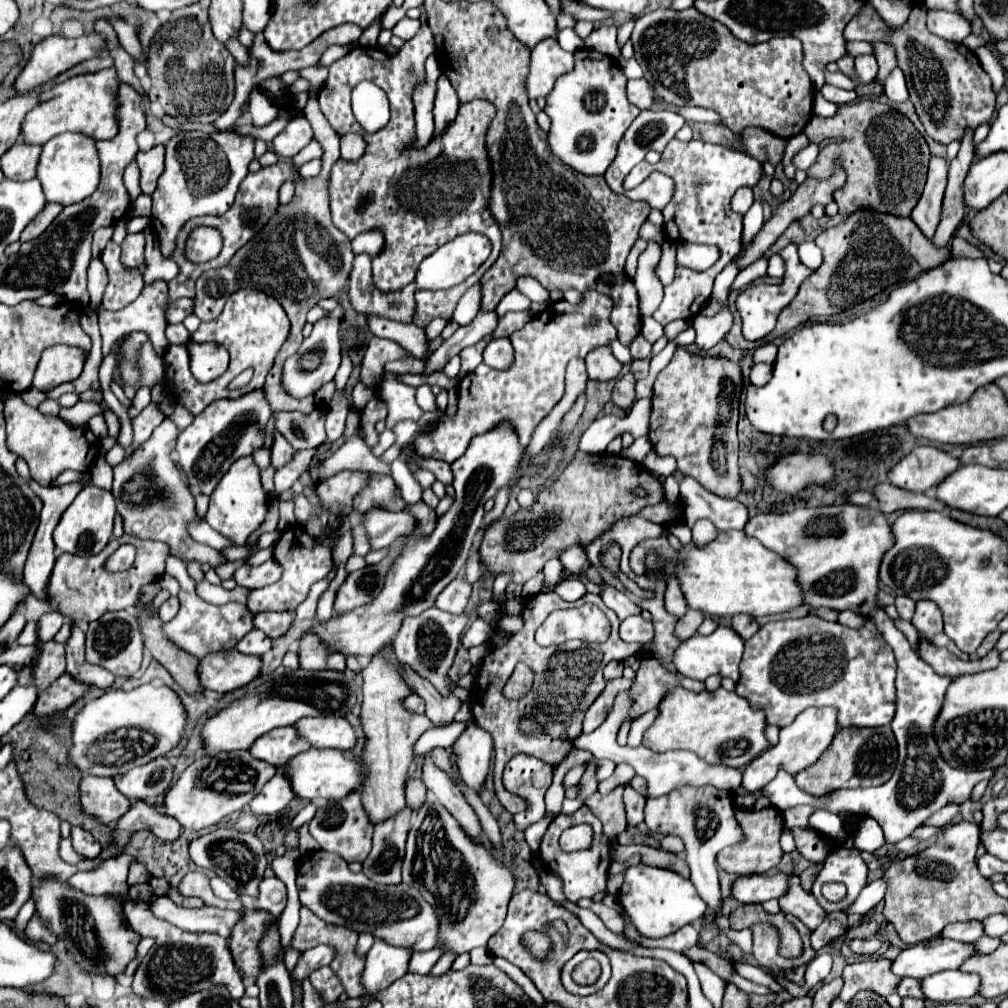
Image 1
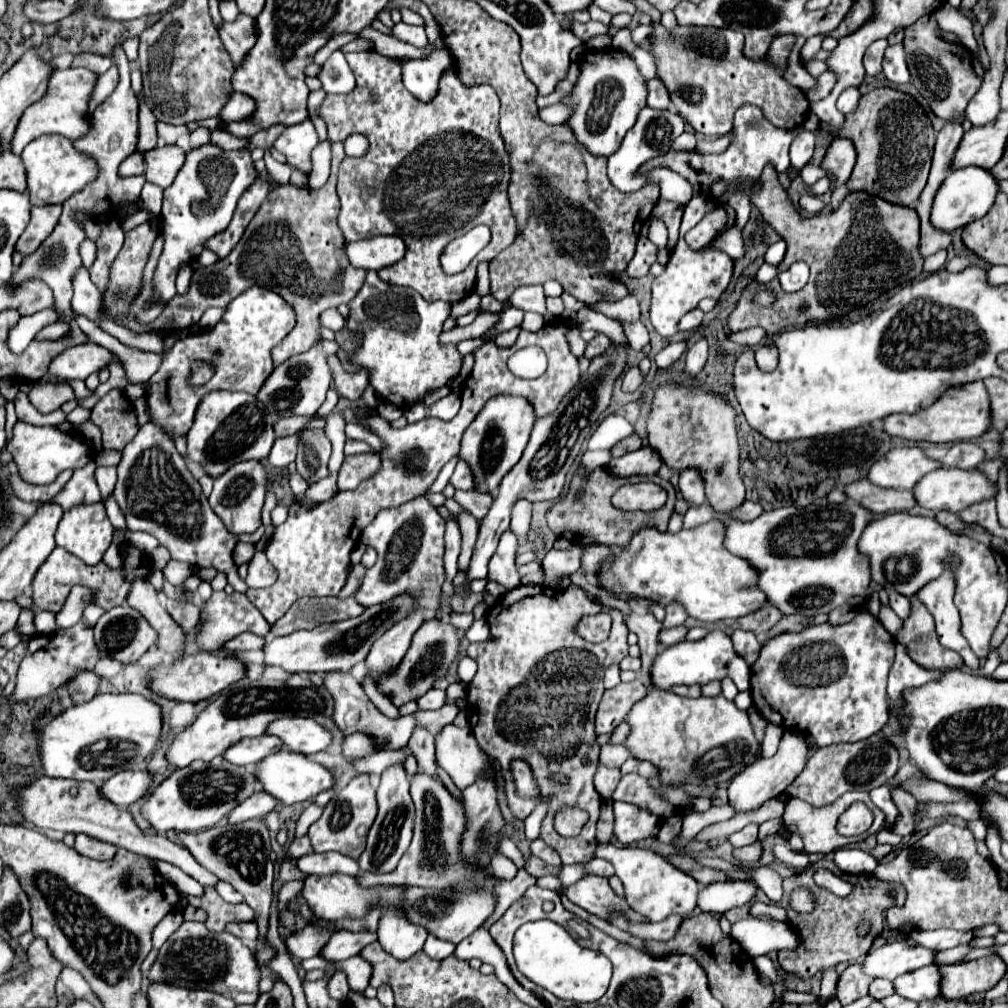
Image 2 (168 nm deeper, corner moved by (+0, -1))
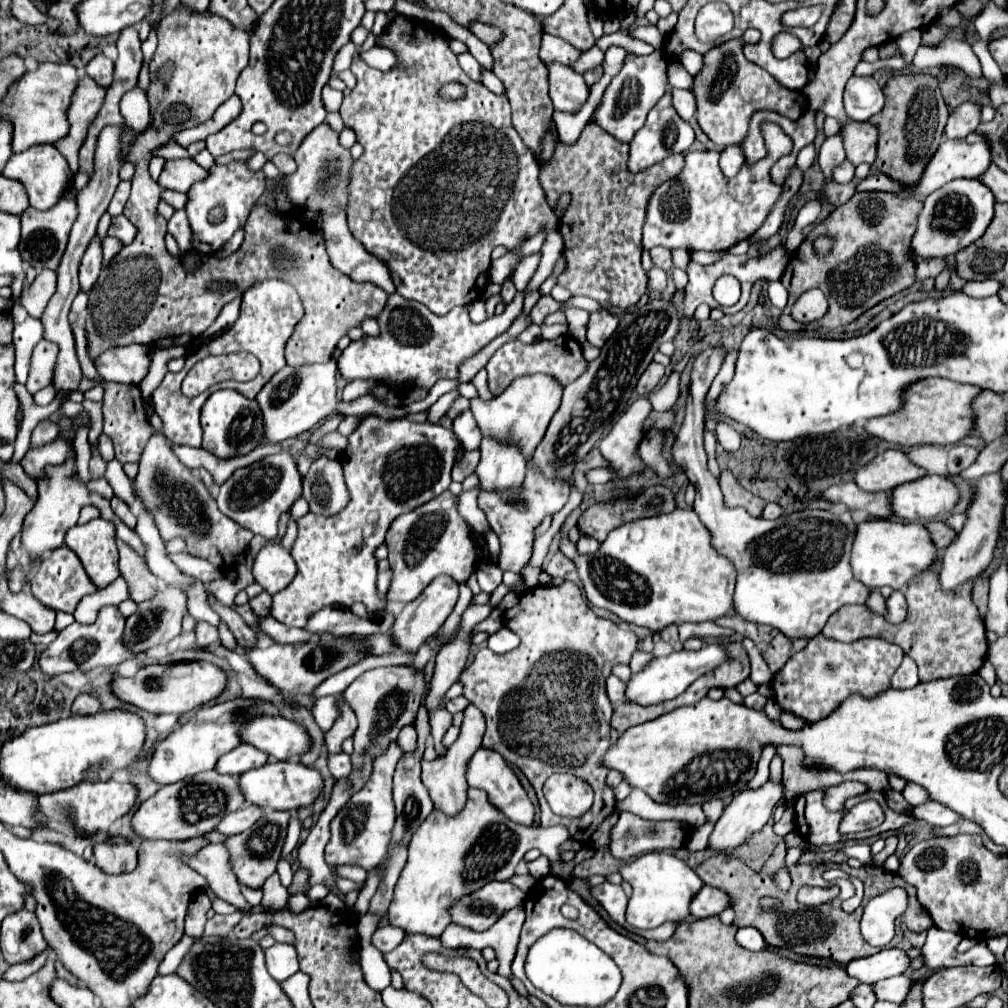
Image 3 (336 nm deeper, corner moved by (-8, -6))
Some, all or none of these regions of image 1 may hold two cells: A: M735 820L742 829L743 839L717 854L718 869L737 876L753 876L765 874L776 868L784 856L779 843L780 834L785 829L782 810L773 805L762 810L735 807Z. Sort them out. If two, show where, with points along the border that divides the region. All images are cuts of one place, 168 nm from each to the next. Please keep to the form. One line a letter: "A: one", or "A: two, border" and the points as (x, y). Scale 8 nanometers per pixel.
A: one

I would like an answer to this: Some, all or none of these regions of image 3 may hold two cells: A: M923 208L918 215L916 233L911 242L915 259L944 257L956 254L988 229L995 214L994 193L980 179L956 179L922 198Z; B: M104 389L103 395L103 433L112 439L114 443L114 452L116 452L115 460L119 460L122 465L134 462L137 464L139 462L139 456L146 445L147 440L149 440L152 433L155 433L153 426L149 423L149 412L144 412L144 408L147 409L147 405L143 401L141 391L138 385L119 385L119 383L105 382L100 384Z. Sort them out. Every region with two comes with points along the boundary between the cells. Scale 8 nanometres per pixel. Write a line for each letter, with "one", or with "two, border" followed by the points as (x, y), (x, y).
A: one
B: one

